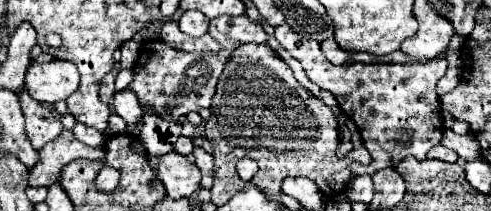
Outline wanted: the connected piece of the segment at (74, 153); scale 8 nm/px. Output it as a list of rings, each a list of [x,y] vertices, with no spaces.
[[[62,131],[54,141],[46,143],[44,149],[40,149],[40,161],[34,169],[30,169],[30,185],[52,185],[58,181],[58,175],[62,169],[76,159],[90,159],[102,163],[102,147],[88,147],[80,143],[72,131]]]

